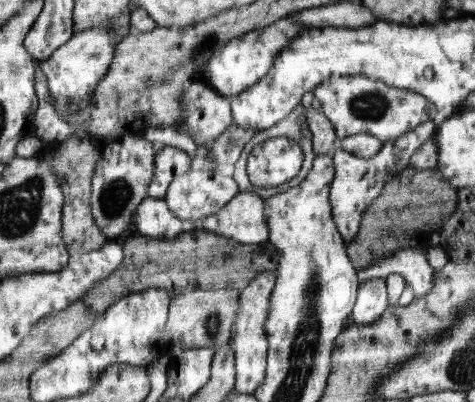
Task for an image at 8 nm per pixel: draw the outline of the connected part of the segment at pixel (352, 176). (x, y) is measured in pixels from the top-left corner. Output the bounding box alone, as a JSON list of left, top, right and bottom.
[328,119,434,247]

